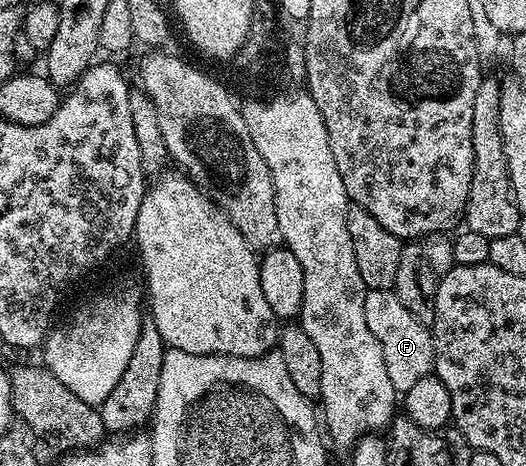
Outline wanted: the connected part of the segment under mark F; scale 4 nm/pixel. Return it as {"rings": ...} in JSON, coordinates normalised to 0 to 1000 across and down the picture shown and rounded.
{"rings":[[[751,622],[698,627],[696,697],[703,697],[703,715],[711,715],[711,723],[719,723],[719,740],[726,740],[734,803],[757,843],[778,839],[795,818],[802,818],[802,809],[823,803],[829,760],[816,695],[795,689],[795,680],[787,680],[787,672],[757,646]]]}

